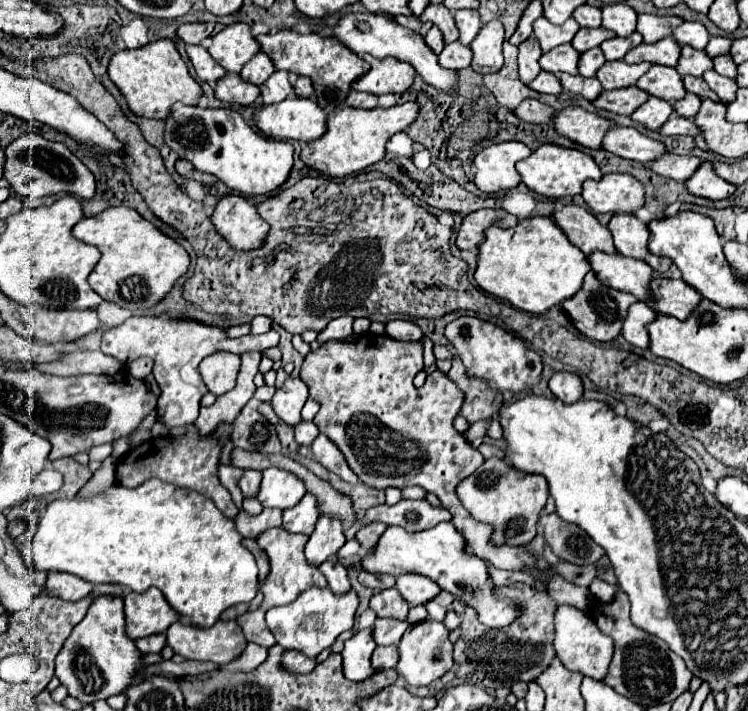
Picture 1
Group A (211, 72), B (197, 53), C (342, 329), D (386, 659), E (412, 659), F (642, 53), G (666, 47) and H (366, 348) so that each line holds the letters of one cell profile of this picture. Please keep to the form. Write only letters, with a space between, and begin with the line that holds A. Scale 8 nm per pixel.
A B
C
D
E
F G
H

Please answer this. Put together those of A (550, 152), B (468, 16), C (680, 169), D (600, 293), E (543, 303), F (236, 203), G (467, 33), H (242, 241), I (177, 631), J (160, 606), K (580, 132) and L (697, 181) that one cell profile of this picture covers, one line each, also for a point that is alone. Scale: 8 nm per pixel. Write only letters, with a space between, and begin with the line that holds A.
A
B G
C
D
E
F H
I
J
K
L

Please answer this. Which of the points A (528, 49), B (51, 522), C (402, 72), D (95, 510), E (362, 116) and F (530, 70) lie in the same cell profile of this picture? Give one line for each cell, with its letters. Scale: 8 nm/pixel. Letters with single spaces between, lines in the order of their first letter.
A F
B D
C
E

